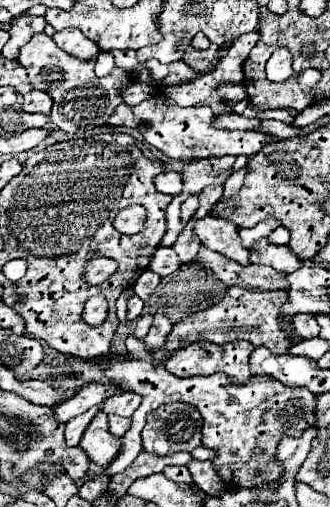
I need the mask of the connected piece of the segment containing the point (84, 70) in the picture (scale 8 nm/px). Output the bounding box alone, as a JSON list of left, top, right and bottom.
[18,35,130,133]

